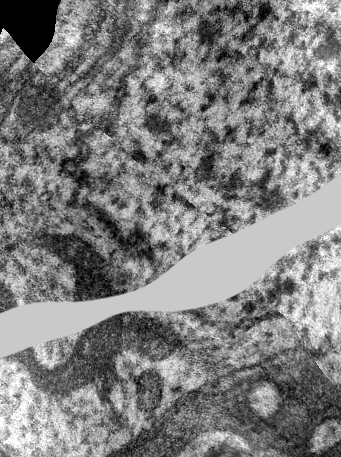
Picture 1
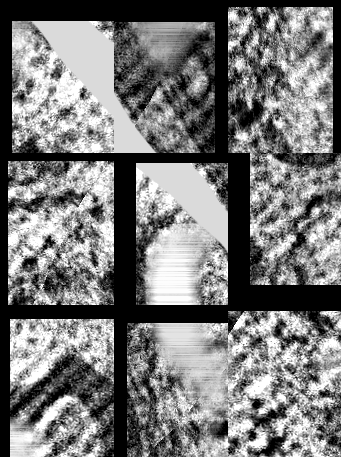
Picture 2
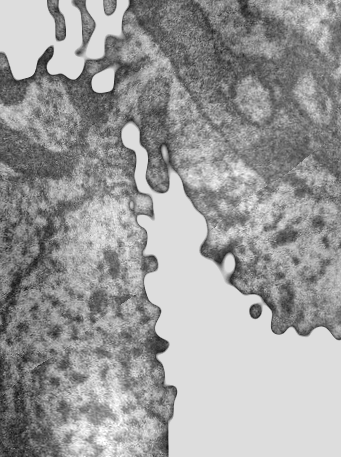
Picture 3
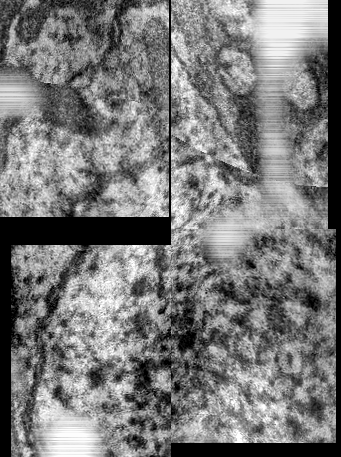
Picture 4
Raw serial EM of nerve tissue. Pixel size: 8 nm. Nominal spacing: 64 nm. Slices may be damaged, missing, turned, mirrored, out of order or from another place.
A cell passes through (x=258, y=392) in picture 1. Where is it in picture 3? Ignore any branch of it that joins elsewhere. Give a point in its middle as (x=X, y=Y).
(x=253, y=98)

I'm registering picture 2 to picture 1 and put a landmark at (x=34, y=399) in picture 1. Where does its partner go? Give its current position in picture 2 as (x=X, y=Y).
(x=66, y=353)

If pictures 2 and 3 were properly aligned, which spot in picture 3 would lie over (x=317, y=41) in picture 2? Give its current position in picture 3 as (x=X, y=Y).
(x=335, y=321)

